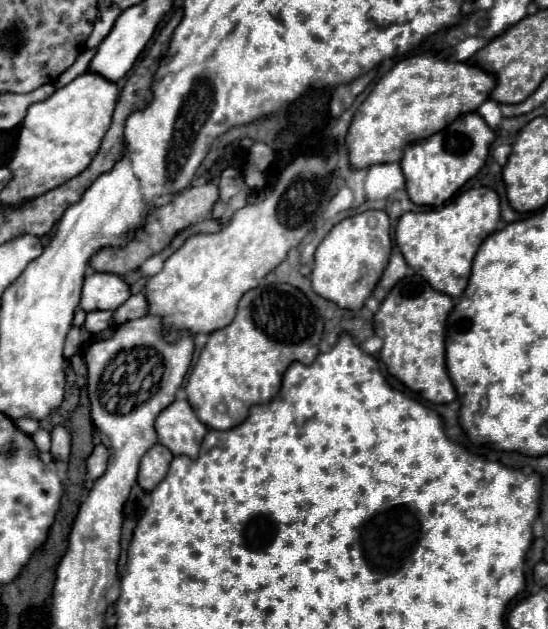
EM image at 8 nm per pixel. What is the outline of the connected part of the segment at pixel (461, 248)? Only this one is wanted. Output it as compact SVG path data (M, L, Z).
M471 188L457 194L441 210L403 214L395 228L395 240L407 264L419 276L423 276L437 292L455 298L467 288L471 262L479 244L499 226L501 206L497 192L491 188Z

